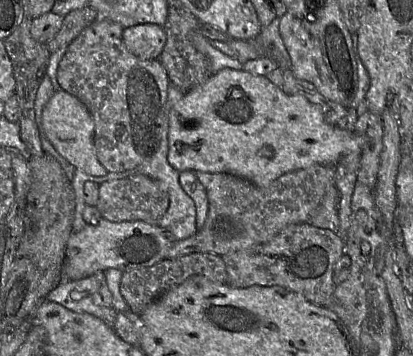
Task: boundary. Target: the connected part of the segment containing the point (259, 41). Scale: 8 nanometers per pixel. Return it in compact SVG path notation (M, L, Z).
M276 17L261 33L250 40L230 39L228 42L241 63L258 58L270 58L277 68L291 68L291 59L279 31L280 17Z

